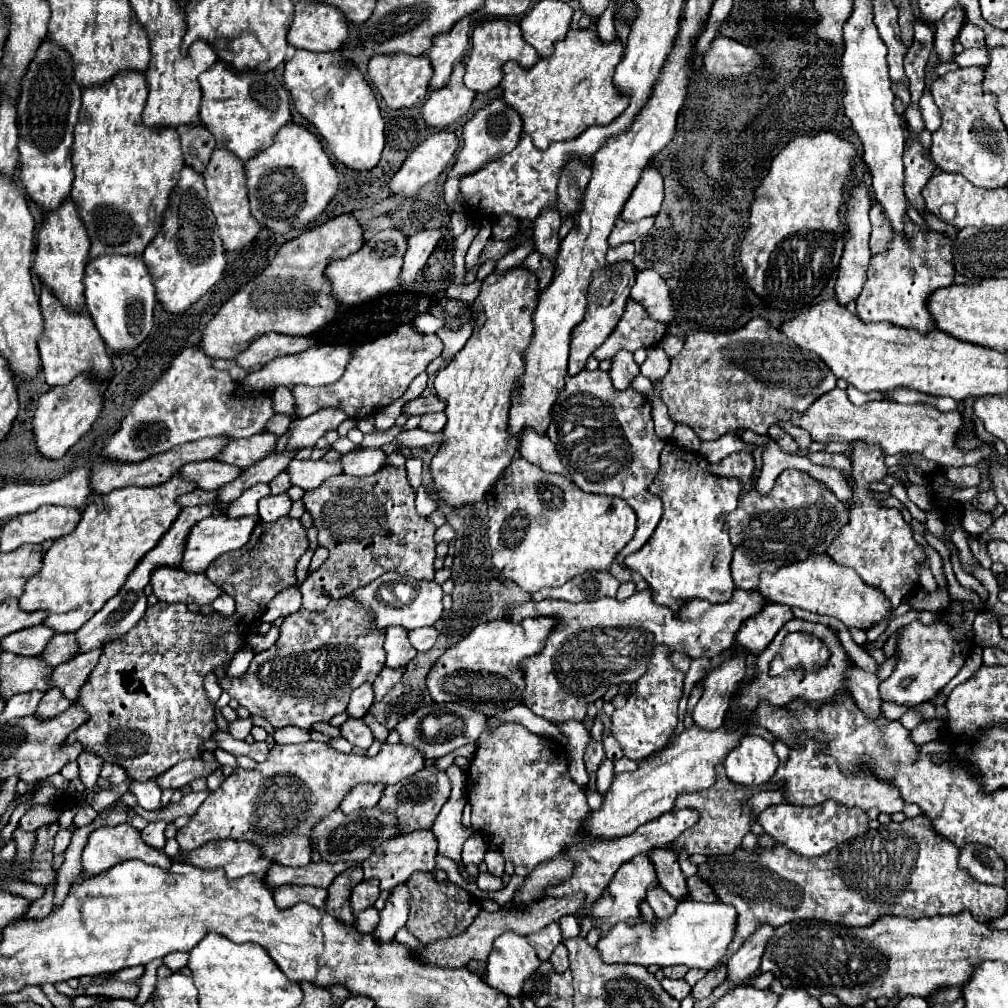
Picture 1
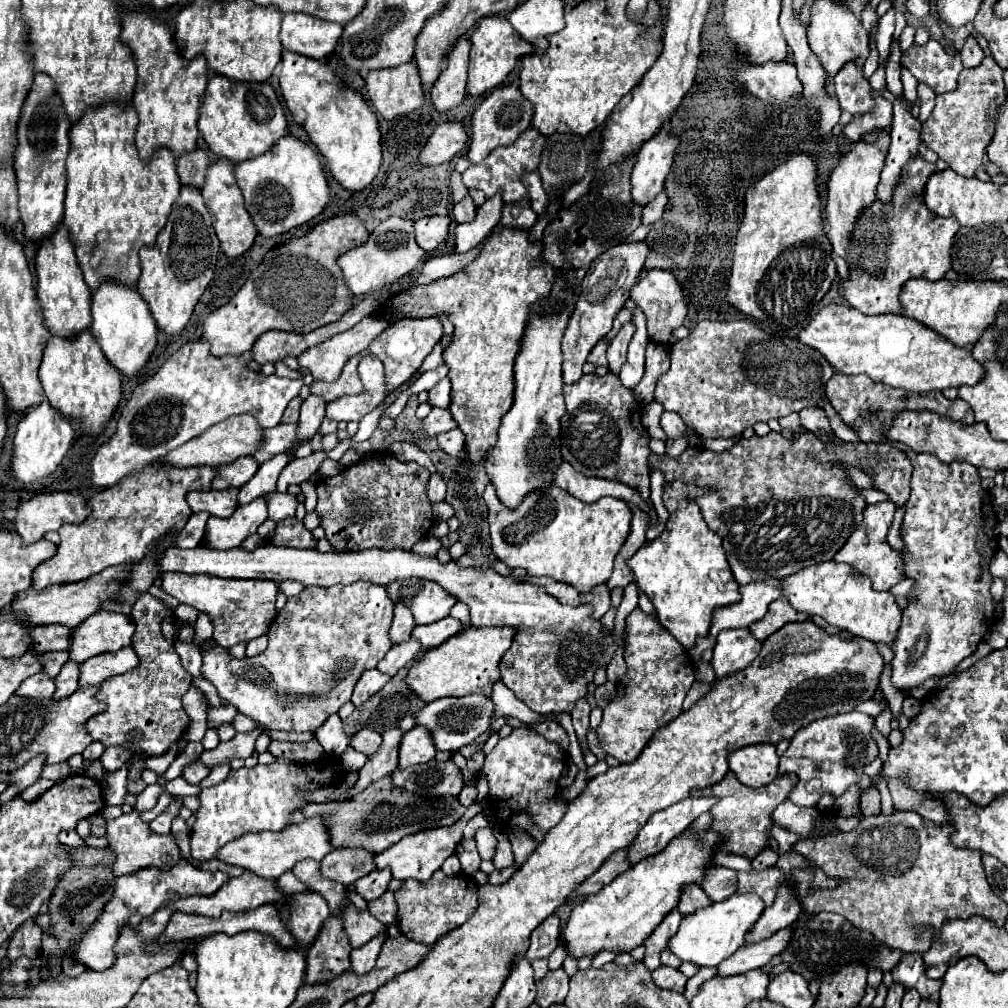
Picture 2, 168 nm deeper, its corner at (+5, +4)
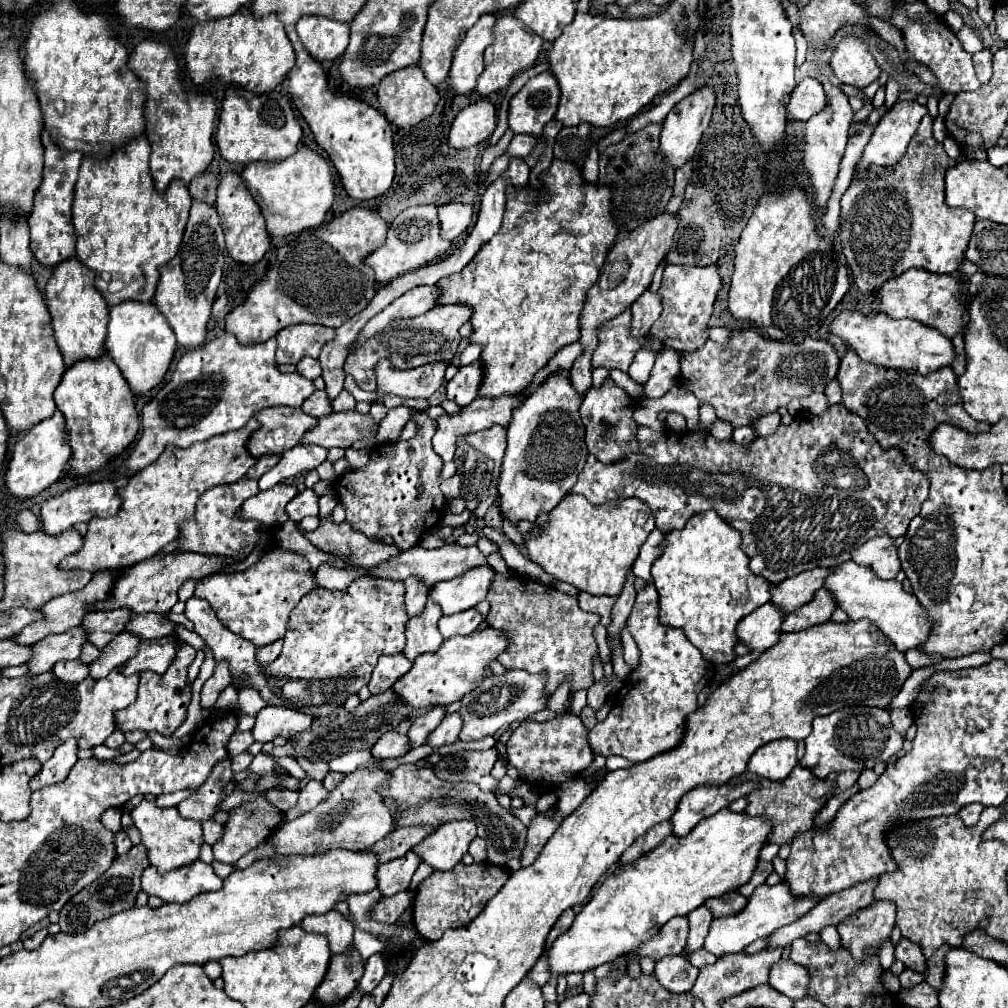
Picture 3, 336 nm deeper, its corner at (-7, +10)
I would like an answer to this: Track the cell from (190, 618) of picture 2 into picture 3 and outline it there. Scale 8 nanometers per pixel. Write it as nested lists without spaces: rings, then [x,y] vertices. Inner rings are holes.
[[[362,577],[344,591],[314,589],[292,609],[280,657],[262,667],[256,661],[254,645],[228,633],[212,613],[208,601],[190,597],[184,615],[194,623],[194,631],[214,651],[216,661],[228,661],[232,673],[248,673],[248,685],[244,687],[256,687],[268,705],[300,709],[314,717],[334,713],[350,695],[368,685],[380,655],[396,655],[404,649],[404,627],[408,621],[402,581]],[[324,689],[328,689],[328,697],[324,697]]]

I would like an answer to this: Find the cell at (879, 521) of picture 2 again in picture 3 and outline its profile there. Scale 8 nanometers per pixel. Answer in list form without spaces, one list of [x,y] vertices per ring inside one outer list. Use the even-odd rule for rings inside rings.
[[[876,537],[866,541],[860,545],[860,549],[856,549],[856,553],[852,553],[852,561],[872,569],[880,579],[894,579],[900,571],[900,559],[890,537]]]

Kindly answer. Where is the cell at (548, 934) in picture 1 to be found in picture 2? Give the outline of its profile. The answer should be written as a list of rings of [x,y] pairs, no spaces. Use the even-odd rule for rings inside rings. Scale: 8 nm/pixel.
[[[550,915],[534,929],[526,957],[530,961],[534,961],[538,957],[548,957],[554,951],[554,947],[558,945],[558,937],[560,937],[560,919],[556,915]]]

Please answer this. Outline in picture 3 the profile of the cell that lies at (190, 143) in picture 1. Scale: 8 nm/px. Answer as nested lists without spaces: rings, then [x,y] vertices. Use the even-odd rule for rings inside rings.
[[[206,171],[204,175],[196,177],[196,181],[192,181],[188,185],[188,191],[190,191],[190,197],[194,201],[202,201],[202,203],[214,205],[216,203],[216,187],[218,187],[216,175],[212,171]]]

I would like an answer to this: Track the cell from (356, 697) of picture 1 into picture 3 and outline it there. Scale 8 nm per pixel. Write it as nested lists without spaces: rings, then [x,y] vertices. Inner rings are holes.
[[[404,653],[390,655],[390,657],[380,657],[378,665],[372,673],[372,679],[368,683],[372,695],[380,695],[386,689],[390,689],[402,675],[406,675],[412,669],[412,661],[406,659]]]

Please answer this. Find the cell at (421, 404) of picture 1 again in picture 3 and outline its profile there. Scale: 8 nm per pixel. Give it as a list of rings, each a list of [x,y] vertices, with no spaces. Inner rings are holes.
[[[480,361],[460,367],[458,373],[446,385],[448,399],[456,401],[460,407],[470,405],[478,397],[478,389],[482,385],[482,379],[484,379],[484,371],[482,371]]]

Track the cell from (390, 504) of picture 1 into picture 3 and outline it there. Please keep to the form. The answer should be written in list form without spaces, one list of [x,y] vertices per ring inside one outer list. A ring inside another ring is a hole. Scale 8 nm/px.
[[[412,411],[412,415],[414,415],[414,423],[418,425],[416,437],[412,437],[408,441],[398,441],[398,443],[382,443],[382,451],[374,449],[370,453],[370,461],[364,469],[350,471],[336,481],[336,491],[340,495],[340,503],[346,507],[346,521],[352,527],[356,527],[356,531],[364,533],[366,537],[382,539],[382,537],[390,535],[394,539],[394,545],[404,551],[414,547],[420,541],[422,533],[428,527],[428,515],[430,515],[430,527],[436,527],[446,509],[446,499],[440,491],[442,461],[440,461],[440,455],[436,455],[432,449],[432,435],[436,433],[436,421],[420,411]]]

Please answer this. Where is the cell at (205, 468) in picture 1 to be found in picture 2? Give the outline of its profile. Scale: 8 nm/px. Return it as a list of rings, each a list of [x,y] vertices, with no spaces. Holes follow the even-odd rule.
[[[240,457],[228,465],[216,467],[216,477],[212,479],[212,489],[228,489],[228,487],[242,487],[246,481],[254,477],[258,463],[250,457]]]

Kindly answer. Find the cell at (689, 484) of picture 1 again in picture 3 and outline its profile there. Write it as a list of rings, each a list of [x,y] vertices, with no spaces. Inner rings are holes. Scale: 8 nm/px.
[[[716,511],[694,515],[684,529],[670,531],[662,541],[662,557],[652,565],[652,579],[660,595],[660,623],[666,627],[682,629],[692,645],[696,645],[704,659],[714,665],[726,665],[736,659],[734,645],[738,643],[736,625],[740,619],[750,615],[754,609],[770,601],[772,583],[764,581],[764,577],[756,577],[748,563],[748,555],[740,549],[740,533],[732,529],[726,521],[722,521]]]

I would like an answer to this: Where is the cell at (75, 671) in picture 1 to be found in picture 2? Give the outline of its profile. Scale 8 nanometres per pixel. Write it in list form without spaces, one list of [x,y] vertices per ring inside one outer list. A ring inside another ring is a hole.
[[[124,647],[124,649],[116,651],[116,653],[94,655],[92,659],[78,665],[78,671],[80,671],[78,685],[80,687],[100,685],[104,679],[108,679],[108,675],[124,673],[130,667],[136,667],[136,663],[138,663],[138,657],[132,651],[132,647]]]

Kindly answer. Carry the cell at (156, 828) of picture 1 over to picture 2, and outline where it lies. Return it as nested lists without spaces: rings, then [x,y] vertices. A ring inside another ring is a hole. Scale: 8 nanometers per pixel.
[[[172,803],[170,807],[166,807],[154,821],[150,821],[148,825],[150,825],[150,829],[154,831],[154,833],[158,833],[158,835],[168,835],[170,833],[170,823],[172,823],[172,819],[178,815],[178,803]]]

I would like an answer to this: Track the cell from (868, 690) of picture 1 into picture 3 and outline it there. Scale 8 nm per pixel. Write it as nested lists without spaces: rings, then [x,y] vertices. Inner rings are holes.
[[[972,803],[972,805],[966,805],[966,809],[962,809],[962,811],[958,813],[958,817],[960,817],[968,827],[972,827],[972,825],[978,823],[982,809],[984,809],[984,807],[982,807],[980,803]]]

